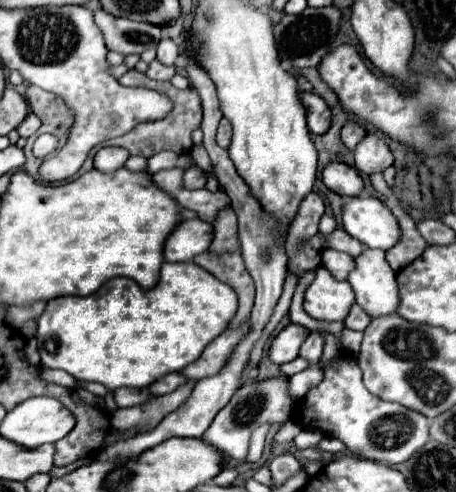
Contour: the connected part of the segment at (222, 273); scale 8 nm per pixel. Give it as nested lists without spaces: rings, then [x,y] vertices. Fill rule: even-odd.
[[[212,252],[200,254],[198,258],[194,258],[194,262],[202,268],[206,268],[210,274],[214,274],[218,280],[226,282],[228,286],[232,286],[238,292],[238,314],[232,320],[230,328],[240,326],[242,320],[246,320],[250,316],[252,304],[254,304],[254,282],[248,274],[248,270],[244,268],[242,262],[242,254],[234,252],[234,254],[222,254],[222,256],[214,256]]]

